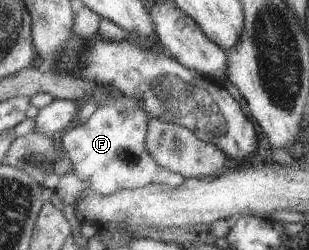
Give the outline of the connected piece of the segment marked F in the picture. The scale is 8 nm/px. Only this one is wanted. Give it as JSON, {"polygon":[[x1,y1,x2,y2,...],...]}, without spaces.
{"polygon":[[114,90,112,100,102,104,82,126,66,129,62,136,62,147,68,153,74,170,60,177,55,189,57,196,68,207,72,207,86,190,100,194,112,194,122,188,141,188,148,184,180,186,184,176,160,168,146,146,150,116,144,110,144,100,124,96]]}

